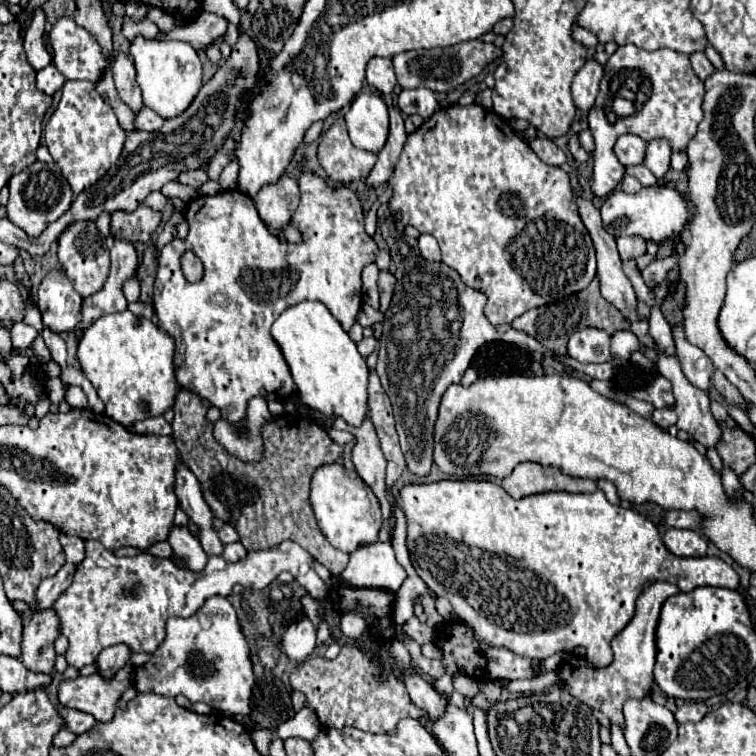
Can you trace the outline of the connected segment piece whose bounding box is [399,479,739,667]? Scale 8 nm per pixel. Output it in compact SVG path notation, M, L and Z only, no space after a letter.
M443 479L435 483L411 483L405 485L399 491L399 507L403 509L407 517L407 549L411 555L411 563L417 571L417 575L429 585L435 595L449 599L453 605L453 611L457 617L465 623L469 623L477 637L487 641L489 645L503 645L511 649L517 655L523 657L535 657L535 659L545 659L551 657L557 651L571 651L579 645L587 649L587 661L595 667L607 667L613 661L613 651L611 651L611 639L631 621L635 613L635 599L641 595L645 587L649 587L653 581L671 581L675 583L681 591L691 591L695 587L711 585L711 587L727 587L727 589L737 589L739 587L739 575L731 565L721 561L719 557L675 557L667 551L667 547L661 541L661 535L657 527L645 519L643 515L625 509L621 505L611 505L605 499L603 491L595 493L567 493L567 491L547 491L547 493L535 493L527 495L521 499L513 499L507 495L507 491L501 485L495 485L491 481L457 481L457 479Z

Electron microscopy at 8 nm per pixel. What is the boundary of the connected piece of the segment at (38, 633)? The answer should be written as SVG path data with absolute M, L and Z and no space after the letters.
M49 607L47 611L35 611L23 629L21 643L23 665L35 673L51 673L57 657L53 649L57 637L59 637L59 617L55 615L55 609Z

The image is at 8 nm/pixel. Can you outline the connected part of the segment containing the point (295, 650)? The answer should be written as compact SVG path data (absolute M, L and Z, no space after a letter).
M305 617L301 621L295 621L287 627L287 631L283 633L281 645L283 645L283 653L293 661L293 663L301 663L305 661L313 649L315 649L315 627L313 623Z

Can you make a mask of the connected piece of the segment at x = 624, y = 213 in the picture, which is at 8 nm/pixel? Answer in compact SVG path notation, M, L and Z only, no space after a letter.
M659 181L653 187L643 187L635 195L627 195L621 189L615 189L611 195L605 197L601 205L601 219L603 227L611 237L621 237L621 235L641 235L647 241L653 239L661 243L663 239L669 239L677 233L681 233L689 223L691 223L691 201L685 193L679 189L665 187L663 181Z

